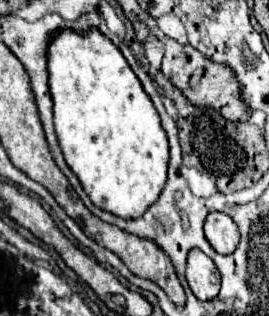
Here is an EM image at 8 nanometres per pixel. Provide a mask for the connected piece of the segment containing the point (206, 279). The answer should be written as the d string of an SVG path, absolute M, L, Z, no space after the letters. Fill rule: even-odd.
M190 250L186 260L186 282L194 296L200 300L212 300L218 294L218 280L216 264L202 250Z

